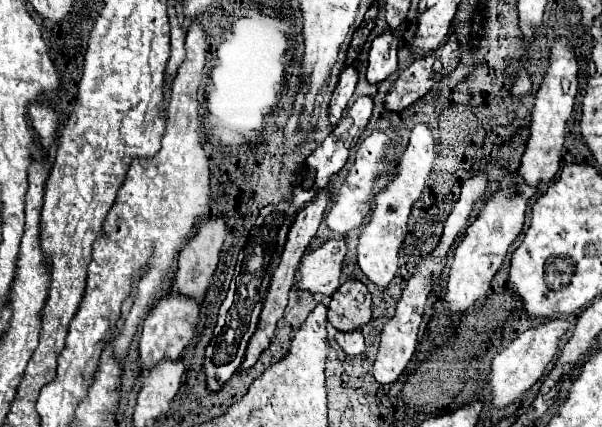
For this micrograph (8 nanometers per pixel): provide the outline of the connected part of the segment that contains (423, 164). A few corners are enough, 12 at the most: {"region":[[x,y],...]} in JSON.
{"region":[[432,131],[410,133],[398,175],[374,197],[358,267],[378,287],[398,271],[412,207],[432,171]]}

